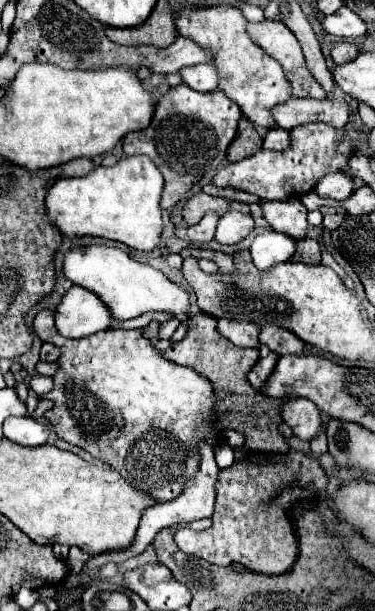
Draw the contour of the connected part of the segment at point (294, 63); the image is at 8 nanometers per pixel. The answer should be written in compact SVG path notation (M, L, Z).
M263 20L259 24L249 22L247 32L251 40L255 40L255 44L259 44L269 56L273 56L283 66L295 96L299 98L327 96L327 92L323 92L323 86L311 76L311 70L303 60L299 42L285 24L275 20Z

